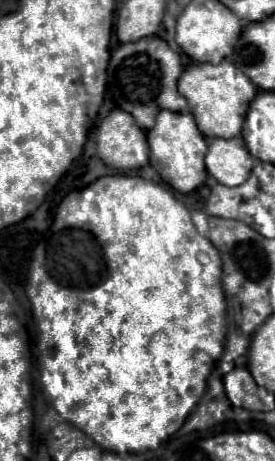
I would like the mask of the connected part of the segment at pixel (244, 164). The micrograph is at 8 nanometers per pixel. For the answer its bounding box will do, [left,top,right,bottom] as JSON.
[205,135,253,187]

